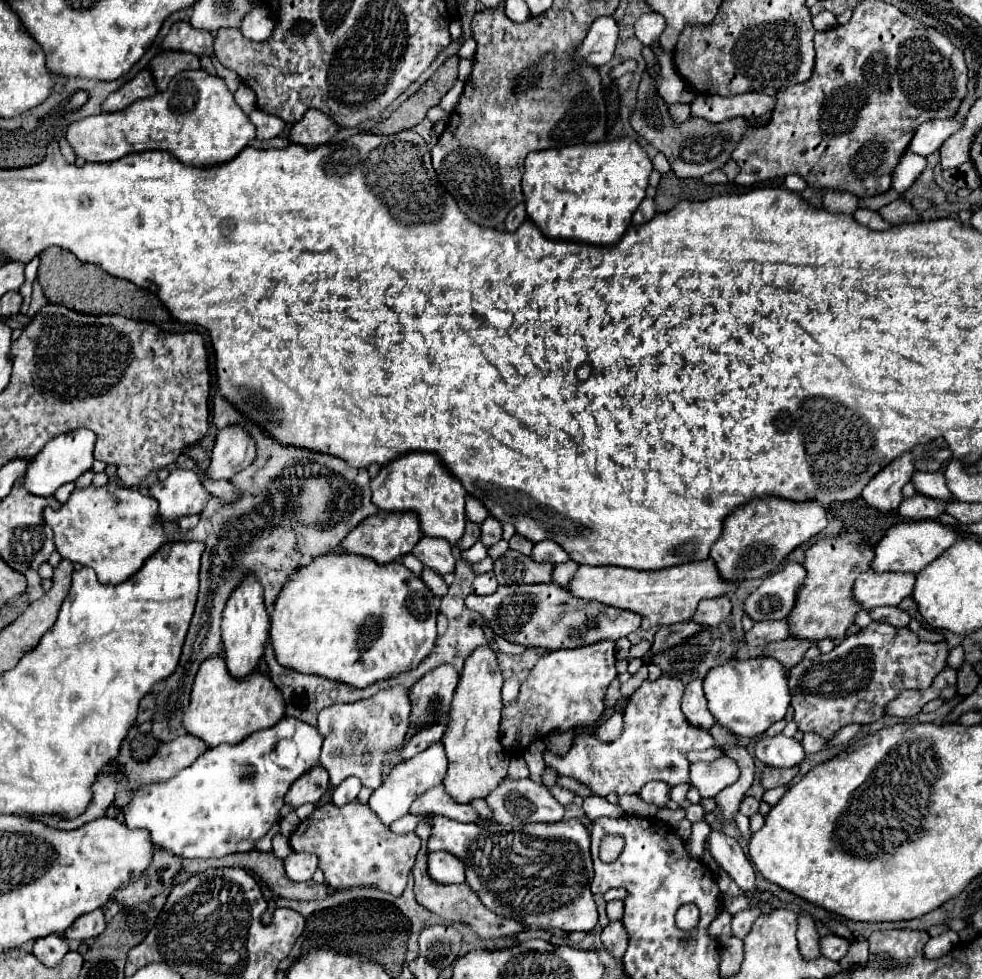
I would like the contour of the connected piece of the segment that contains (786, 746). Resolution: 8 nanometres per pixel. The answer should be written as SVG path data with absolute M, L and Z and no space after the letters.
M780 733L776 737L760 737L754 745L754 755L768 767L794 767L804 759L804 749L796 739Z

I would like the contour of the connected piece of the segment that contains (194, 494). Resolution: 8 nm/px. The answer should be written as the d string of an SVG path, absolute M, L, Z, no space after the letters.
M174 469L164 481L150 485L150 495L158 501L156 519L160 523L176 523L180 517L200 513L210 499L210 493L202 487L200 475L192 469Z

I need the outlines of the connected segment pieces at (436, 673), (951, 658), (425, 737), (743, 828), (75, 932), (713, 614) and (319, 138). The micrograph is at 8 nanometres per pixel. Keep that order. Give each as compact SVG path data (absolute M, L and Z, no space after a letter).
M440 665L428 671L412 689L412 715L410 727L420 729L422 725L432 725L440 715L448 715L454 689L458 685L460 673L452 665Z
M954 647L950 651L950 655L948 655L948 667L958 671L962 667L962 663L964 663L964 649L962 647Z
M434 725L430 729L420 729L416 735L412 735L412 739L406 741L402 751L400 751L402 761L412 759L416 753L424 751L432 741L440 741L444 735L444 729L446 729L446 725Z
M738 812L734 817L735 823L739 830L741 831L742 837L750 841L752 838L752 831L750 830L750 820L749 817L746 817L745 815L742 815L740 812Z
M94 909L90 913L86 913L84 917L78 917L72 927L64 933L66 939L76 939L76 941L86 941L92 937L98 937L106 927L104 921L104 913L102 909Z
M714 597L714 599L706 599L698 605L696 613L692 615L694 623L700 625L708 625L708 627L716 627L718 623L722 623L728 615L730 615L730 599L728 597Z
M310 109L304 113L302 121L292 125L288 141L304 147L318 147L328 143L336 131L338 131L338 125L328 115L322 115L320 111Z

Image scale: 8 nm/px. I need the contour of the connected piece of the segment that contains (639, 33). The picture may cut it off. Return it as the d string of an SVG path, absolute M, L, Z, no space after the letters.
M646 13L642 15L634 24L634 32L636 37L644 46L654 47L656 43L660 43L660 35L666 29L666 19L660 17L660 13Z

